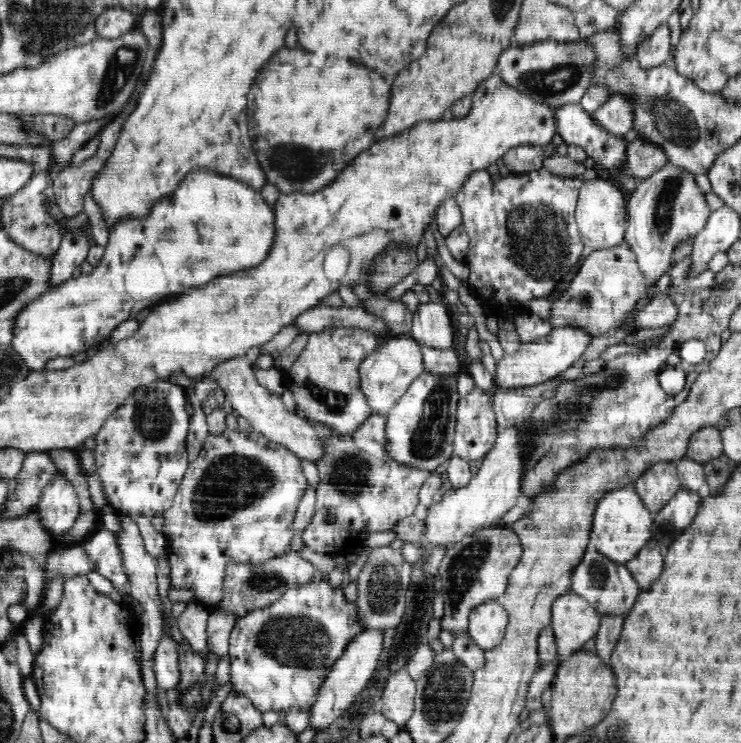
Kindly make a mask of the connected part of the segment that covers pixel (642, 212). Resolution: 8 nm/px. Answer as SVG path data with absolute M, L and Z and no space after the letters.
M668 164L648 179L639 181L627 203L625 241L636 253L636 262L647 284L671 270L670 260L678 243L696 237L704 229L711 214L705 194L694 175Z

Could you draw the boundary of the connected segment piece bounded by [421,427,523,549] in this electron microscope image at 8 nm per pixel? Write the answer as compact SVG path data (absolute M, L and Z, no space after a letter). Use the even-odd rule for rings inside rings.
M509 427L500 429L497 442L483 458L480 470L470 479L464 488L454 489L454 494L444 494L442 502L434 500L428 510L428 518L423 521L423 533L430 542L436 542L444 548L460 542L474 530L495 525L518 502L519 478L523 464L519 462L519 436ZM438 503L438 506L436 506Z

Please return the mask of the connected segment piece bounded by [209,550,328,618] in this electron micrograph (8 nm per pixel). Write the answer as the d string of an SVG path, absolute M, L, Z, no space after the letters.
M292 550L260 564L232 562L225 570L224 600L220 606L210 606L210 613L227 610L227 612L233 612L238 618L246 617L249 612L257 611L276 602L290 587L324 582L326 578L328 578L327 574L320 572L315 565Z

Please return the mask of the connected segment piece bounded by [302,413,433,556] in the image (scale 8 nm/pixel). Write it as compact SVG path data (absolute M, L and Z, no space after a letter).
M373 413L370 415L370 418L366 418L359 425L359 428L351 432L350 434L332 434L332 436L324 436L319 438L319 442L321 442L321 455L319 459L315 460L315 466L318 469L320 482L317 487L316 494L316 504L315 504L315 513L310 521L310 524L306 527L306 530L302 531L303 542L306 546L314 549L316 552L323 552L326 554L333 555L349 555L349 554L357 554L357 548L360 547L364 540L370 536L370 534L374 534L374 532L384 532L384 530L391 529L398 520L402 520L408 516L412 516L414 512L416 512L416 506L419 503L419 490L422 488L423 484L429 479L429 476L433 474L430 469L422 469L417 468L416 465L410 465L409 463L402 463L402 461L398 461L394 459L392 455L390 455L390 451L388 451L388 439L389 432L387 432L388 417L382 414Z

